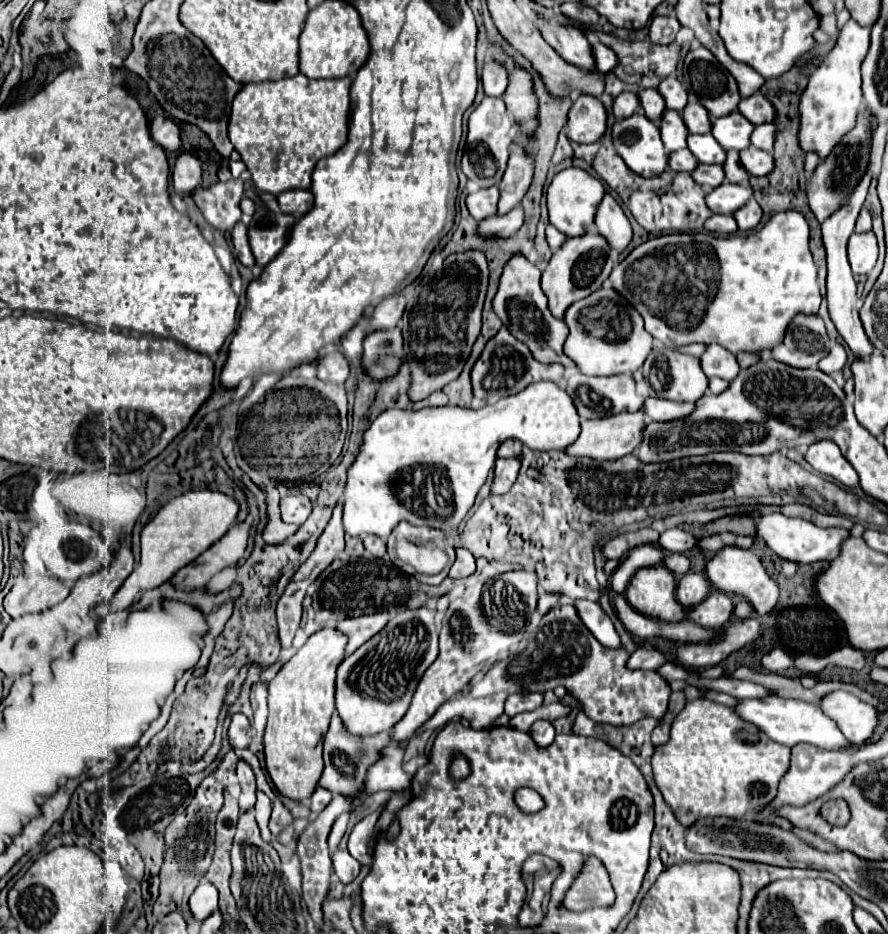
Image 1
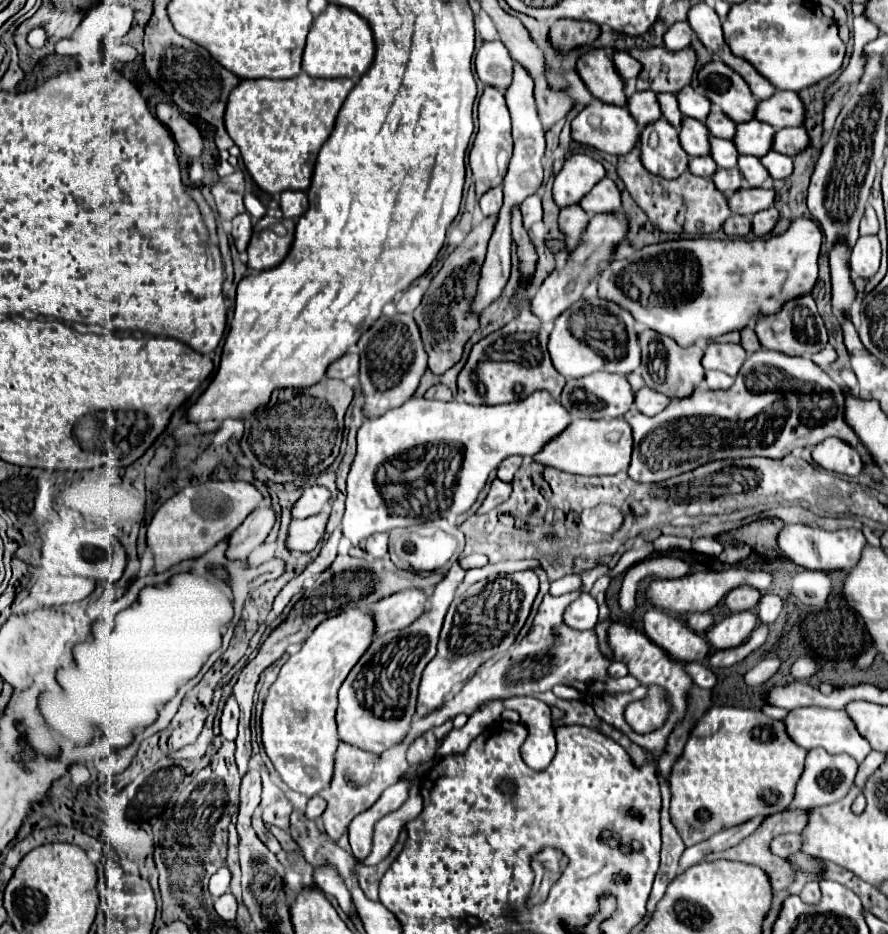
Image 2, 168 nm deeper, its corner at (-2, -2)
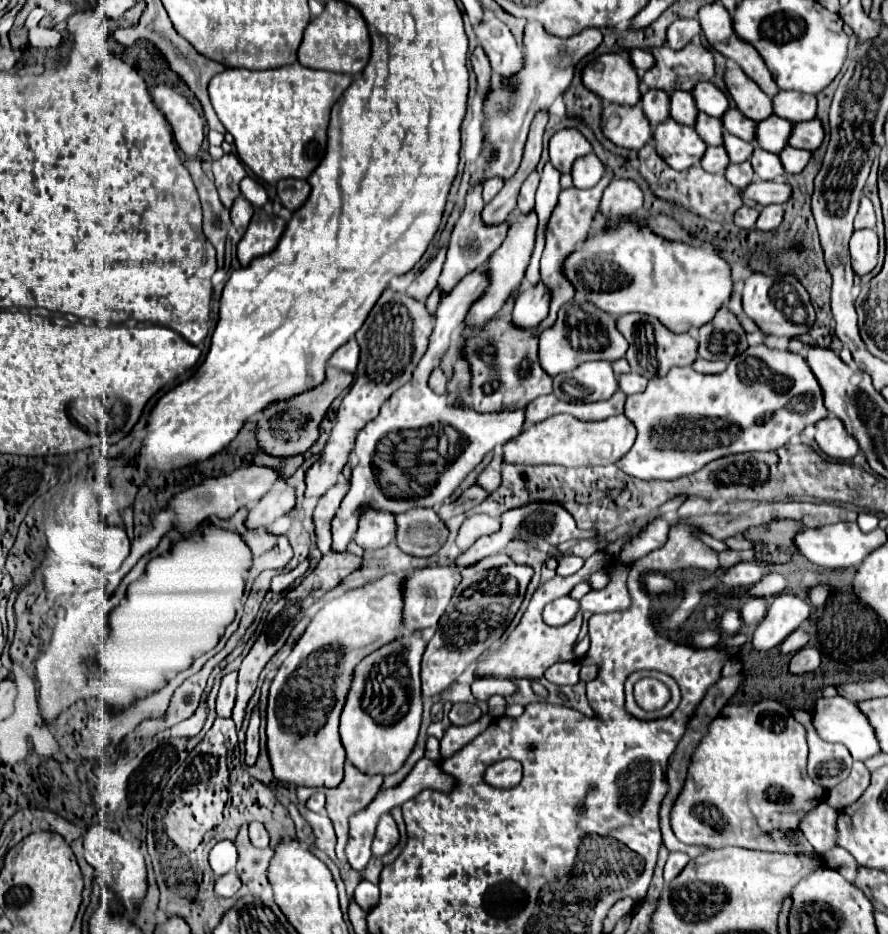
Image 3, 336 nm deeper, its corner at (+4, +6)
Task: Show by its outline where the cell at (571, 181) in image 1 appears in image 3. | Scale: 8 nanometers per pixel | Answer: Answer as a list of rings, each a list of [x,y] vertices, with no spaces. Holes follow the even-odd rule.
[[[577,128],[557,130],[549,140],[549,156],[551,164],[559,172],[571,172],[575,158],[589,154],[593,148],[587,138]]]

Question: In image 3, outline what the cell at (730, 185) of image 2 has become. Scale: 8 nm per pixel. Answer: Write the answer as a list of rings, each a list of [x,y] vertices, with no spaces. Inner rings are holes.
[[[743,162],[743,164],[731,164],[727,170],[725,170],[725,176],[727,180],[737,186],[737,188],[747,188],[747,184],[753,182],[755,178],[755,172],[751,168],[749,162]]]

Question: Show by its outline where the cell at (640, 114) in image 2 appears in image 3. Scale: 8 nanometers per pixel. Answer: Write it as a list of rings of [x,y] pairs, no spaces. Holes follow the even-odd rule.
[[[647,90],[643,94],[643,100],[641,100],[643,112],[653,126],[669,118],[669,98],[671,94],[665,90]]]

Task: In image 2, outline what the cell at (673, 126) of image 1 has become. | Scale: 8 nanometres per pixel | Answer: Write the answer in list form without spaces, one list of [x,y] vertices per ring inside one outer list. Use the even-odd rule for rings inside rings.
[[[683,118],[681,130],[679,130],[681,148],[689,156],[707,156],[709,154],[709,132],[703,122],[693,118]]]

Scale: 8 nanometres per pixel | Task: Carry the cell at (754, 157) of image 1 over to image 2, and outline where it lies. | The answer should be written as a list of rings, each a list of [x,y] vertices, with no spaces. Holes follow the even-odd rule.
[[[769,150],[765,156],[759,158],[761,164],[767,168],[767,172],[771,174],[771,178],[787,178],[793,172],[793,160],[789,156],[777,154],[773,150]]]

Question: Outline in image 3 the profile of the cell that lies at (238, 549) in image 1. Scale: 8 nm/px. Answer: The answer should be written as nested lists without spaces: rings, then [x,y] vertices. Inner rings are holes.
[[[287,486],[285,490],[271,490],[267,492],[251,510],[247,516],[247,526],[269,526],[275,518],[291,512],[295,506],[295,488]]]

